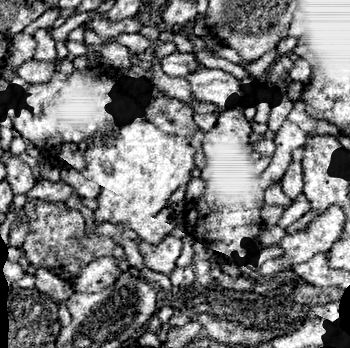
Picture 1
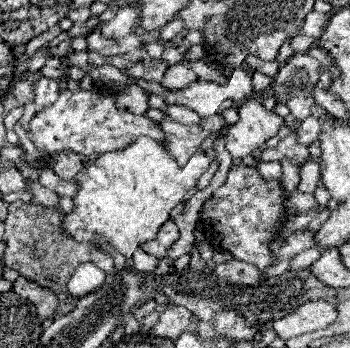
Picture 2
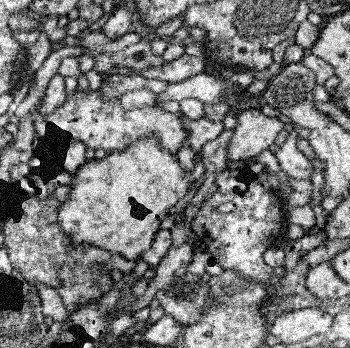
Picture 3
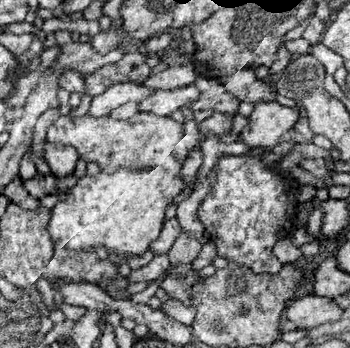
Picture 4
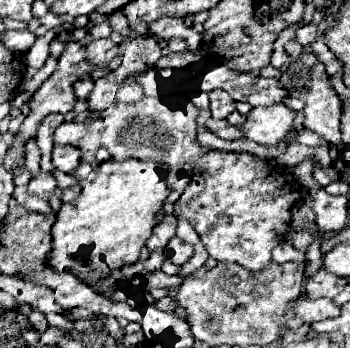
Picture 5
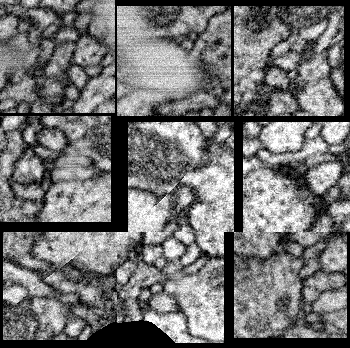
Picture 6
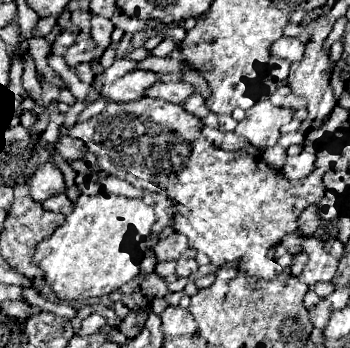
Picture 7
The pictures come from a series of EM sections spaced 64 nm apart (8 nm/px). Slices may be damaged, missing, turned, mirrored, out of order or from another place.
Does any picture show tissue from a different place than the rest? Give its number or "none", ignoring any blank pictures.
none

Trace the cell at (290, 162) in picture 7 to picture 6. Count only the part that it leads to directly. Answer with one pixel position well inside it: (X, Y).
(322, 179)

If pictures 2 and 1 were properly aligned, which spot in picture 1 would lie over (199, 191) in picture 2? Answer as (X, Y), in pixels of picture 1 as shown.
(182, 194)

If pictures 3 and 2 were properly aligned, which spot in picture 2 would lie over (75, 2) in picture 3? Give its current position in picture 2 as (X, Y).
(69, 10)

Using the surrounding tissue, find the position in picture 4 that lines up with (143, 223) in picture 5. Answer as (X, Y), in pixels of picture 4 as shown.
(149, 224)

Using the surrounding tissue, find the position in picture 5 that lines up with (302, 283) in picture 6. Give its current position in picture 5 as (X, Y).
(301, 289)

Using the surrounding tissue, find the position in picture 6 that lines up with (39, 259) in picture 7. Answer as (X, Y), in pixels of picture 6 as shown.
(26, 250)

